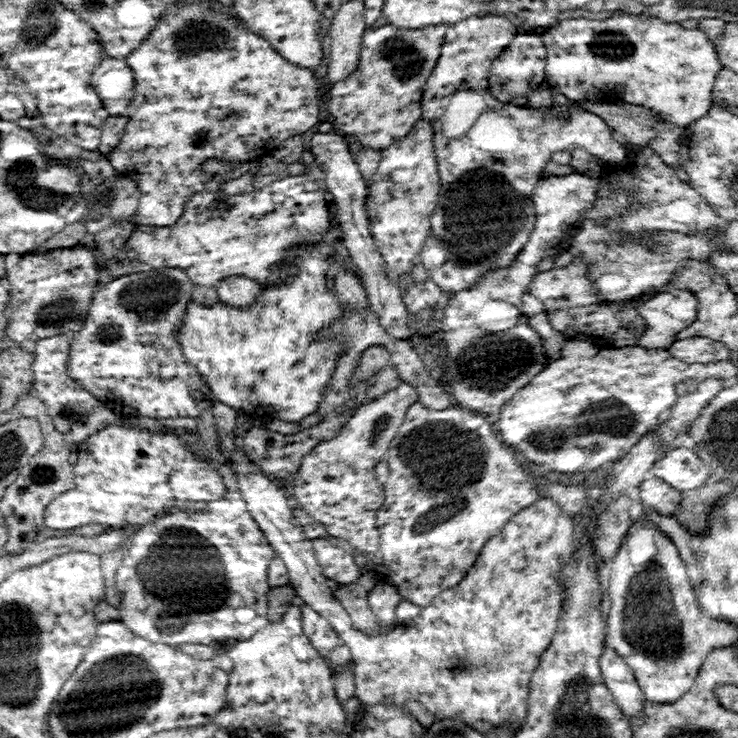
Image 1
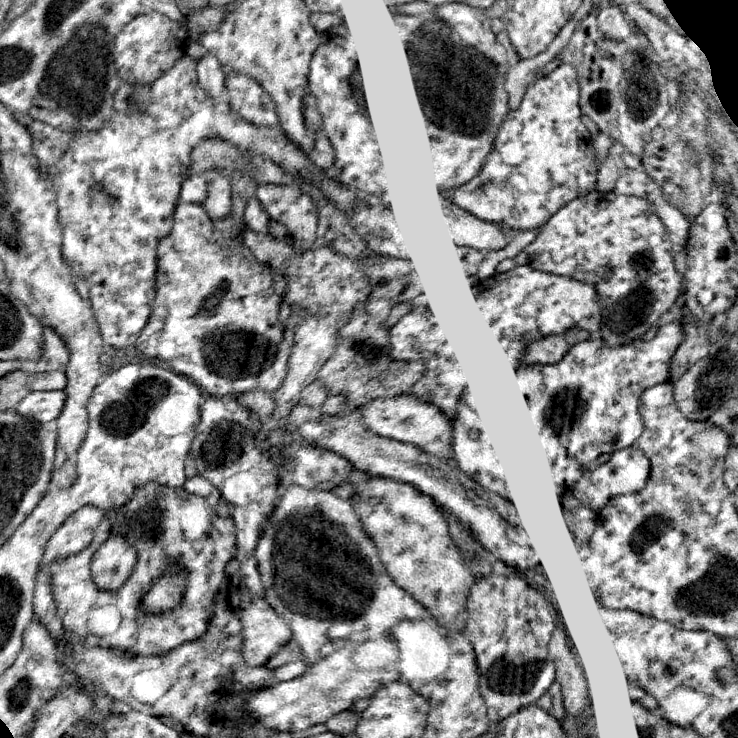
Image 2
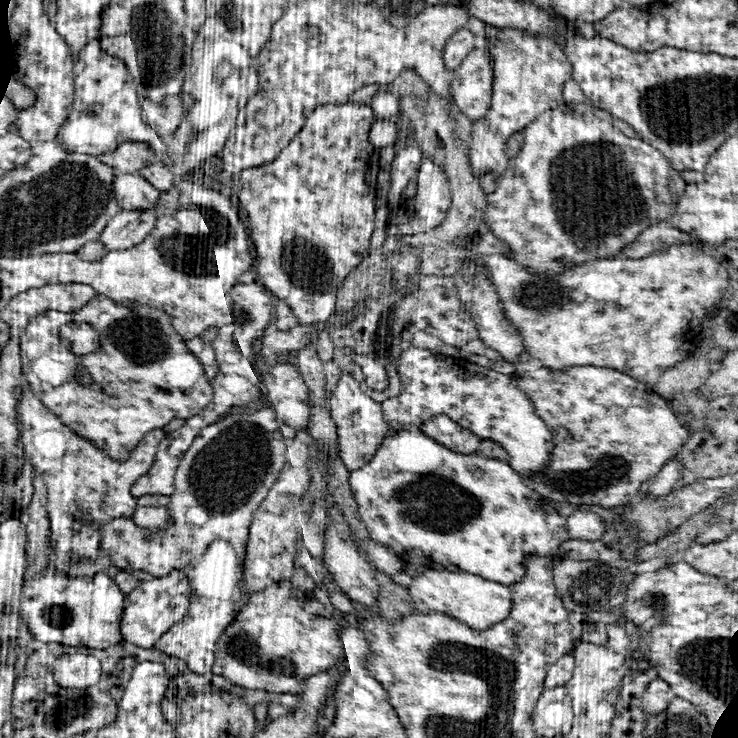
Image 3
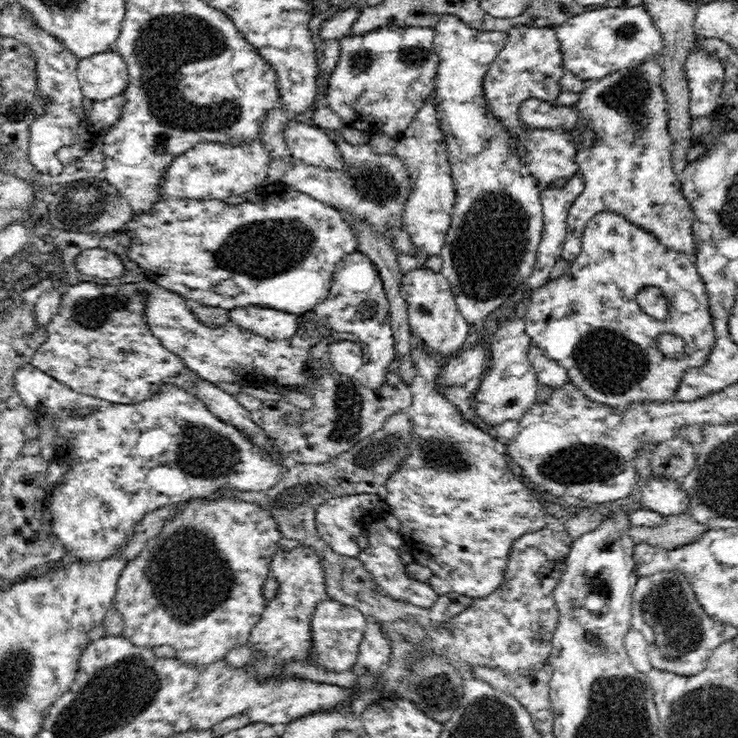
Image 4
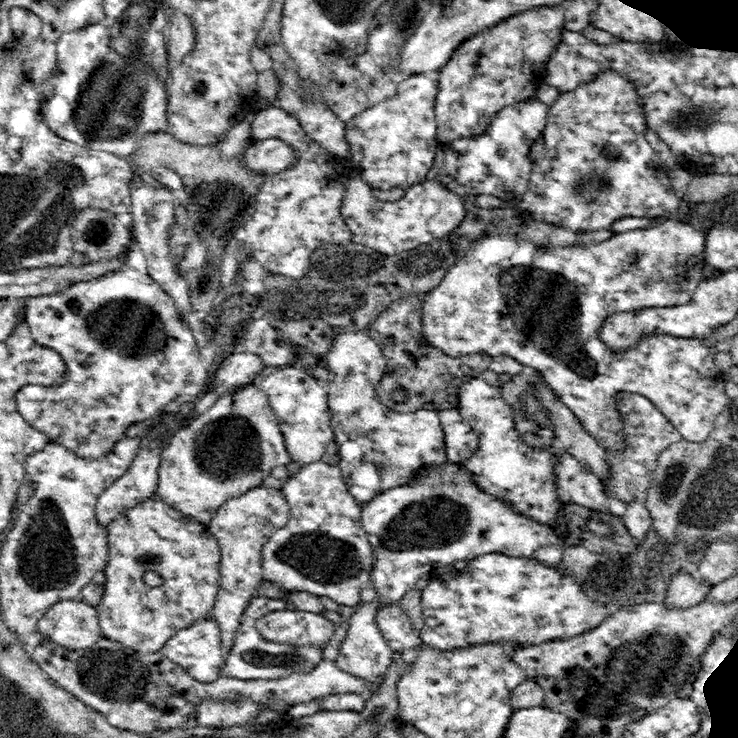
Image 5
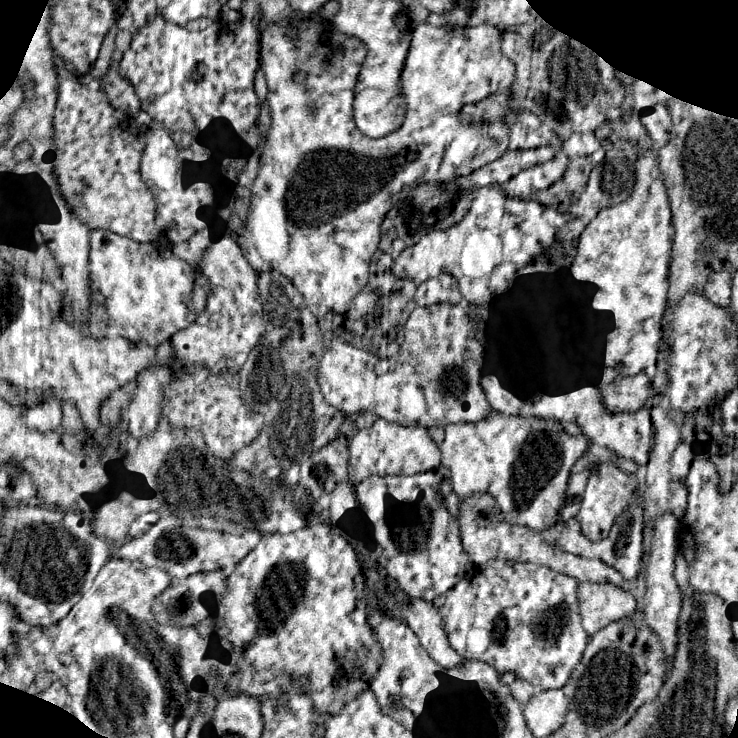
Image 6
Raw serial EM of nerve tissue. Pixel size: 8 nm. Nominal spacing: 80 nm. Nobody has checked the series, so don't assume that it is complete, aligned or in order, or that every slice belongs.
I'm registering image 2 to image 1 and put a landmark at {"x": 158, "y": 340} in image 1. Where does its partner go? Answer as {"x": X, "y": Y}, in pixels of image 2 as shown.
{"x": 597, "y": 280}

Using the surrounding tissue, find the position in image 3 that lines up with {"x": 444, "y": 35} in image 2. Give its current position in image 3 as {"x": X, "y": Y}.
{"x": 620, "y": 162}

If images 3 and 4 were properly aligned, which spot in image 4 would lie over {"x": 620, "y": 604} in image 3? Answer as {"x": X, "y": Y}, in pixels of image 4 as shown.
{"x": 46, "y": 189}

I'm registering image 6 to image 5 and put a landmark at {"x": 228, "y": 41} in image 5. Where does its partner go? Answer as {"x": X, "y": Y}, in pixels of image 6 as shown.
{"x": 24, "y": 442}

